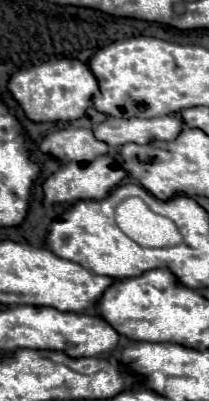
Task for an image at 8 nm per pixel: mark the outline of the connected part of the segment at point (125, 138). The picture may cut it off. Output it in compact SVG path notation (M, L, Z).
M160 116L160 118L106 118L104 122L92 126L92 132L98 140L106 142L110 148L122 144L148 144L152 140L174 140L182 130L180 116Z

